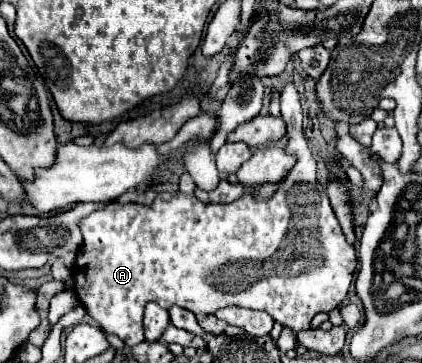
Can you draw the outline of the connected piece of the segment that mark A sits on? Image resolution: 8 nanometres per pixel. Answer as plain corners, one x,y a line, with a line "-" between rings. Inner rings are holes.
293,81
281,91
281,117
287,123
289,135
285,149
297,157
297,163
269,201
241,197
227,205
205,205
195,195
177,191
173,195
161,193
153,205
147,207
139,203
109,203
79,221
83,245
75,259
75,293
87,309
87,315
97,321
103,331
117,335
129,347
141,343
143,309
149,301
159,303
163,309
177,305
195,315
211,315
227,305
259,309
293,331
309,329
317,313
341,305
353,281
357,257
353,245
343,237
325,189
317,189
317,163
301,131
303,109
299,89

